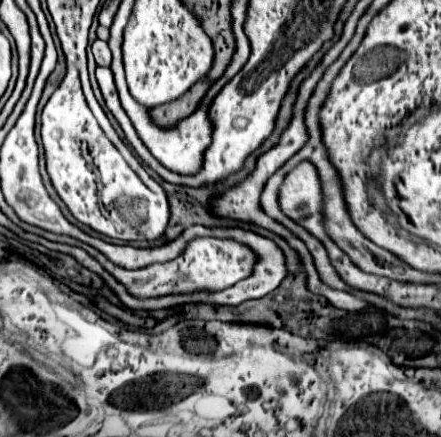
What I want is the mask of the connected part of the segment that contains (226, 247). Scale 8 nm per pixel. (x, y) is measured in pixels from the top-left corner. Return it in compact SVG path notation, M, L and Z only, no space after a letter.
M41 231L41 235L51 241L57 241L57 243L67 243L67 245L85 249L93 259L97 259L103 265L103 269L107 269L121 285L125 285L129 295L133 295L137 299L165 297L165 295L177 295L177 293L195 293L195 291L211 291L211 293L221 291L221 289L227 289L227 287L235 285L237 281L249 277L251 269L255 265L255 253L251 249L247 249L245 245L239 245L237 241L231 241L231 239L199 237L199 239L191 241L191 245L185 249L185 253L181 257L177 257L175 261L161 263L161 265L155 263L155 265L149 265L147 269L127 271L127 269L119 269L117 265L111 265L111 261L107 261L97 249L83 245L81 241L75 241L71 237L63 237L63 235L53 235L47 231Z

